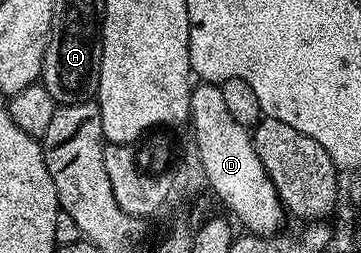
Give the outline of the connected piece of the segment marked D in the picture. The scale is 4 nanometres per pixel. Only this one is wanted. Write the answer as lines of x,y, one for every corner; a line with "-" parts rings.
200,82
193,87
190,98
191,128
191,139
202,160
210,191
248,227
245,229
251,235
271,236
281,231
283,224
280,223
286,217
286,209
280,203
280,195
274,182
270,182
267,170
262,162
258,162
258,154
254,154
251,131
234,122
230,110
226,110
220,85

